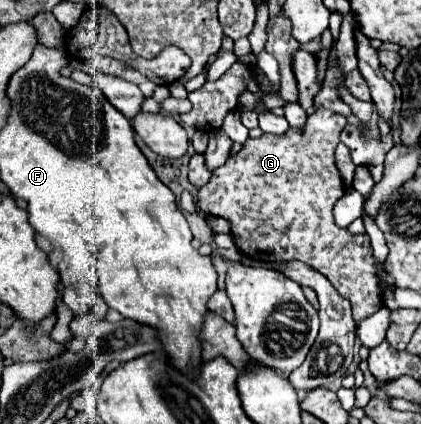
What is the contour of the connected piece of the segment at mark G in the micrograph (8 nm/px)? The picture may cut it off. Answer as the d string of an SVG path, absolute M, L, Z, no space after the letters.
M317 109L309 115L303 131L289 129L283 135L263 133L259 139L249 139L243 149L229 157L229 161L211 175L209 183L199 189L197 205L215 217L223 217L231 223L231 233L237 249L265 263L283 263L283 261L303 261L309 267L323 273L331 285L351 301L355 321L361 321L383 305L381 299L381 279L379 279L379 263L373 257L373 247L369 243L367 233L353 235L347 229L335 225L333 205L343 197L345 187L343 179L335 167L335 147L339 145L339 135L347 119L335 111Z

